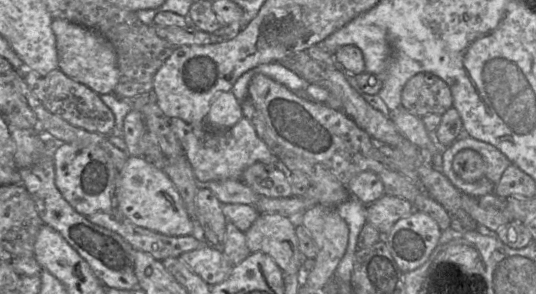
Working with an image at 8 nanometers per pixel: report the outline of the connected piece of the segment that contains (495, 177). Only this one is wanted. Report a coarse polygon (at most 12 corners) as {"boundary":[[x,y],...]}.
{"boundary":[[462,135],[465,149],[481,155],[484,178],[497,185],[511,161],[487,142]]}

